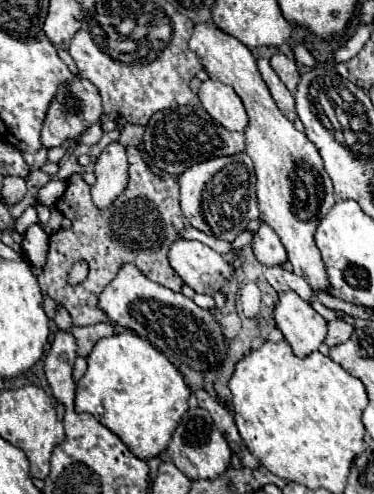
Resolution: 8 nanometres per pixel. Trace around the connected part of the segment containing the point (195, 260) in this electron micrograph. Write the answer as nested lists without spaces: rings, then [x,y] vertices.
[[[178,239],[168,251],[168,259],[182,281],[196,293],[204,295],[214,295],[220,291],[234,271],[234,267],[220,253],[200,241]]]

